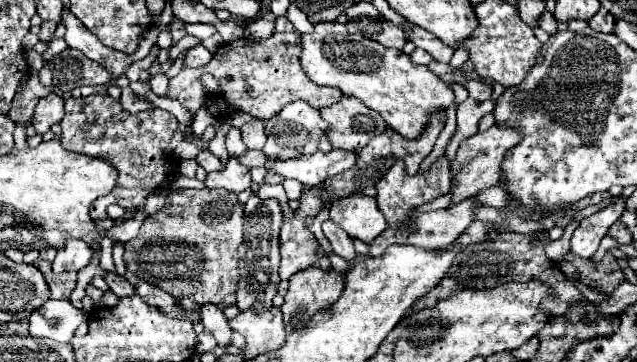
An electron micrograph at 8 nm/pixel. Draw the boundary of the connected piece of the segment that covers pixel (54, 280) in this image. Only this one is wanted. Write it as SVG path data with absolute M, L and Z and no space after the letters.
M38 259L34 265L44 275L54 299L68 299L70 297L70 293L76 287L76 273L54 273L50 263L44 259Z

